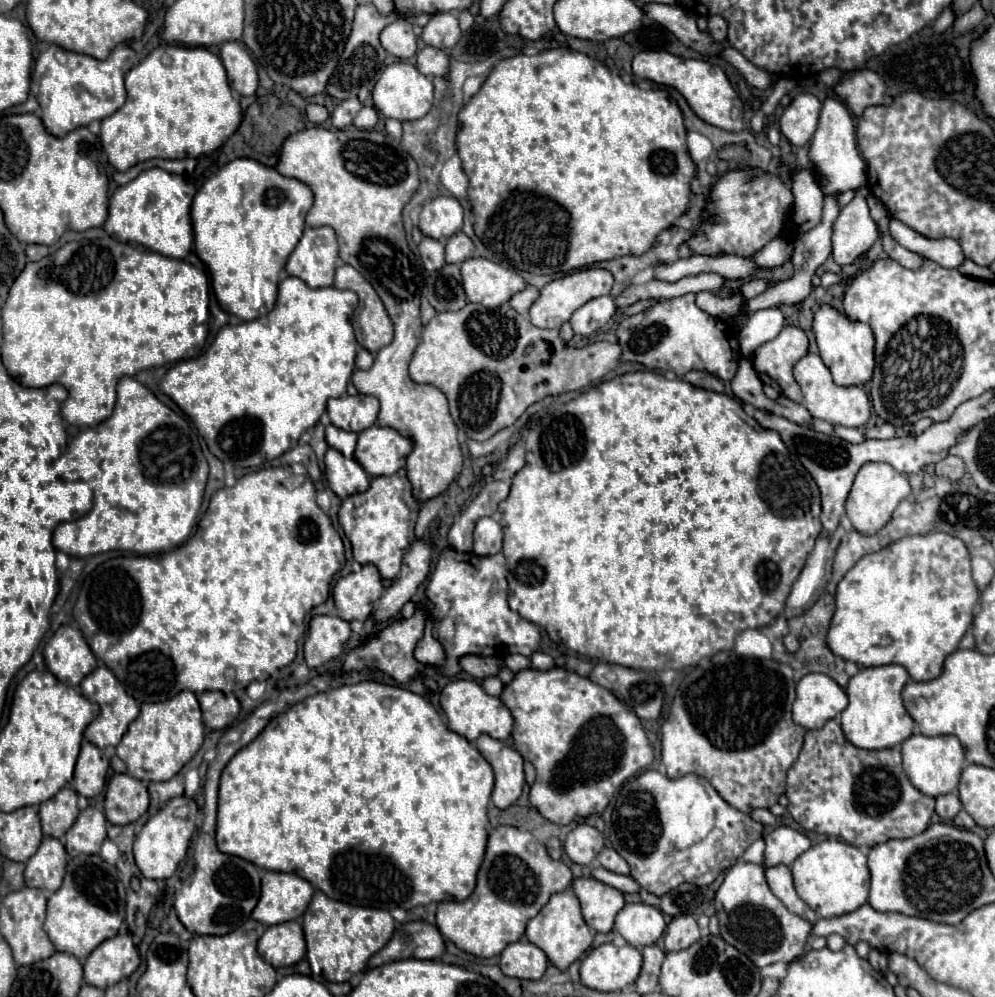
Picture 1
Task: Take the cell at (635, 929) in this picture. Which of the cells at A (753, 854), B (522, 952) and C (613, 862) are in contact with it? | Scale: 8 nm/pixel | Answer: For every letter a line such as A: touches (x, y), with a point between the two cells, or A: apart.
A: apart
B: apart
C: apart

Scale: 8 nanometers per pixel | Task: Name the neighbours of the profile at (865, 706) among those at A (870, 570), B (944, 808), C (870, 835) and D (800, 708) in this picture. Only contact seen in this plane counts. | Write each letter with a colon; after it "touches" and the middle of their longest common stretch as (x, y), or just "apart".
A: touches (890, 663)
B: apart
C: touches (856, 745)
D: touches (847, 704)

